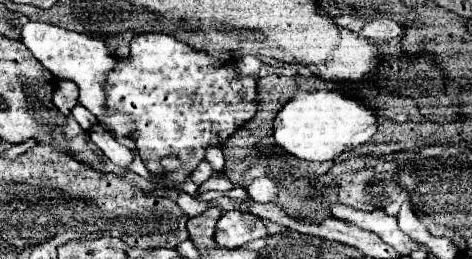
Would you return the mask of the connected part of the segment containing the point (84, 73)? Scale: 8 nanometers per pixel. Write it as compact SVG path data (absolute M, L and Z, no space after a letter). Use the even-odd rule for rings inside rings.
M28 20L22 26L22 42L26 44L26 48L32 52L32 56L46 68L50 70L56 78L60 80L72 80L78 84L80 88L80 104L86 106L100 124L108 126L110 132L116 138L122 140L132 140L132 130L134 130L134 120L132 116L124 114L124 112L114 112L106 106L106 92L104 92L104 82L108 72L114 68L116 60L108 54L106 46L102 40L98 38L90 38L88 34L78 34L78 32L70 32L52 24L44 24L44 22L32 22Z

